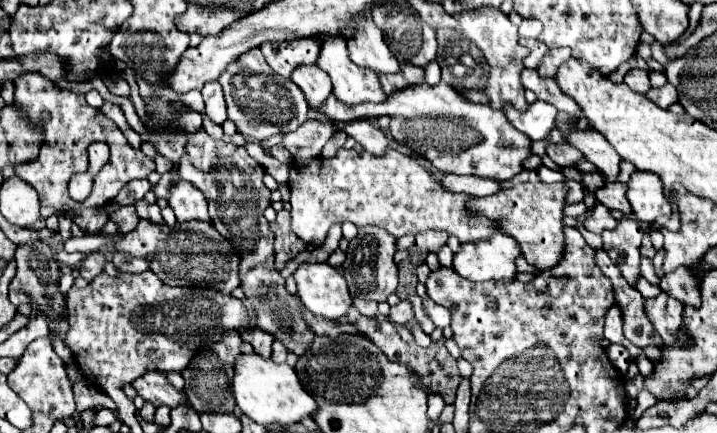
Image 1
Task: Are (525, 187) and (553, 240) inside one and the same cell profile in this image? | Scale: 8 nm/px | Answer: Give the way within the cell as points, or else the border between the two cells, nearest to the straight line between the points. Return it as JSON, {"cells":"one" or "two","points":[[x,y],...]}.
{"cells":"one","points":[[543,213]]}

